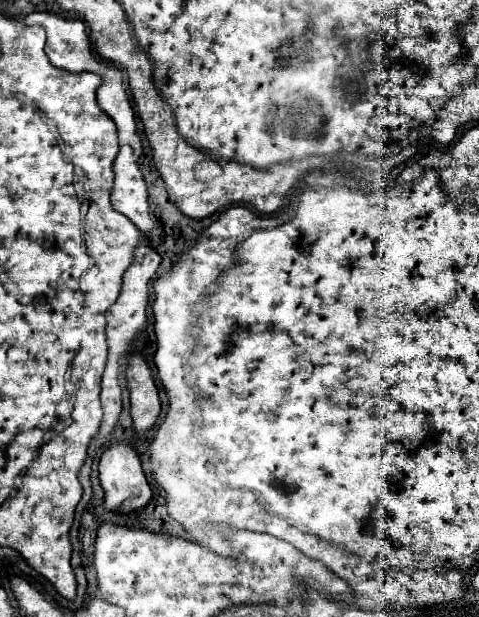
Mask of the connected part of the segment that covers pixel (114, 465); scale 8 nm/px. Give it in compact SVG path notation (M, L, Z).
M118 443L104 451L104 455L100 459L100 483L104 489L104 509L108 509L108 511L118 511L118 513L138 511L152 497L150 485L140 467L140 459L138 459L136 451L126 443Z

